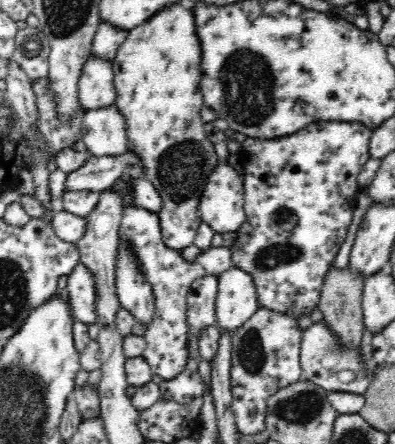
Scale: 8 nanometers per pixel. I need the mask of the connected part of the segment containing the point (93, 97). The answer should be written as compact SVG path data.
M90 57L78 81L79 102L86 112L115 105L117 91L113 79L113 63Z

